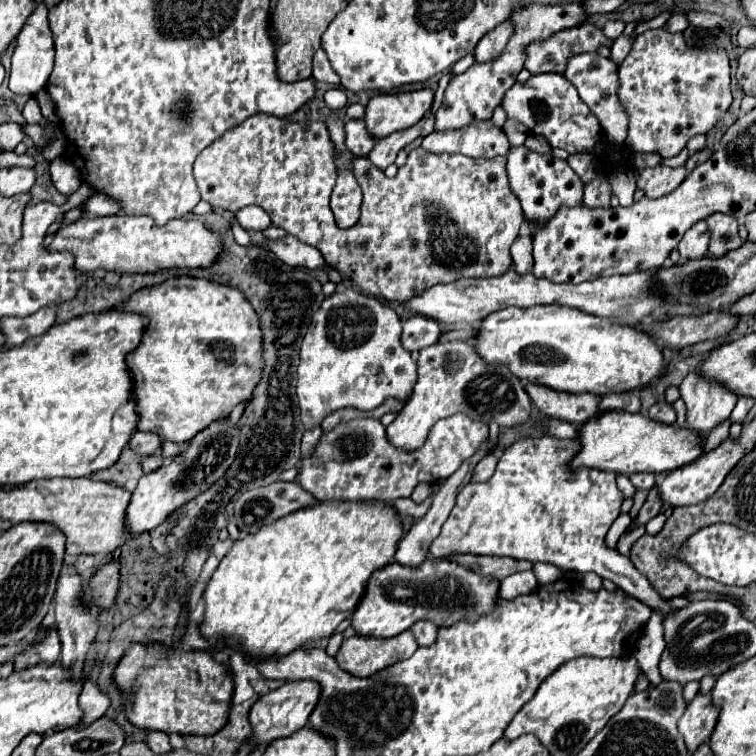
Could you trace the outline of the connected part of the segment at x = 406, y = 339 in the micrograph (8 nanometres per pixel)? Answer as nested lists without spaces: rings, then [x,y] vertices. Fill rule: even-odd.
[[[413,315],[405,321],[401,339],[405,349],[415,353],[415,351],[421,351],[423,347],[437,343],[439,337],[441,337],[441,327],[437,321],[421,317],[421,315]]]

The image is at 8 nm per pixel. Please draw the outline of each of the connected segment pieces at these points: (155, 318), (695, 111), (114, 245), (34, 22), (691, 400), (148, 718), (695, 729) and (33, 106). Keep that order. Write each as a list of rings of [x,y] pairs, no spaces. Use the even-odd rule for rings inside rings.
[[[183,275],[137,291],[121,309],[135,311],[149,319],[149,329],[141,345],[127,355],[127,365],[135,381],[137,411],[141,415],[137,429],[161,433],[165,441],[187,443],[213,421],[229,417],[239,403],[251,401],[253,389],[263,373],[263,333],[257,313],[241,291],[215,281]]]
[[[651,29],[635,39],[631,53],[619,67],[619,97],[629,113],[629,135],[625,145],[631,151],[657,151],[661,157],[675,157],[687,139],[707,133],[731,105],[731,67],[725,49],[693,49],[681,33]]]
[[[113,215],[81,217],[65,225],[53,237],[49,251],[69,251],[75,255],[75,267],[81,273],[95,269],[117,273],[157,273],[159,269],[205,269],[221,255],[221,237],[197,219],[173,219],[159,227],[151,217]]]
[[[39,3],[35,7],[35,11],[29,15],[29,19],[25,21],[25,25],[17,37],[13,63],[11,63],[11,75],[9,75],[9,89],[13,93],[35,95],[39,89],[45,87],[45,83],[53,71],[53,63],[55,63],[55,49],[53,49],[53,37],[51,37],[51,29],[49,29],[49,21],[47,21],[47,7],[45,7],[45,3]]]
[[[699,367],[683,379],[679,389],[681,399],[687,405],[687,423],[701,435],[707,435],[713,427],[725,421],[737,403],[737,395],[729,387],[721,381],[701,377]]]
[[[131,645],[125,657],[119,661],[115,669],[115,683],[133,699],[133,705],[127,709],[127,719],[141,729],[161,731],[161,733],[179,733],[179,735],[213,735],[221,727],[225,727],[231,697],[233,697],[233,673],[227,669],[223,661],[213,657],[207,651],[181,651],[173,653],[149,653],[149,649],[141,649],[141,645]]]
[[[697,693],[695,699],[687,705],[685,715],[679,719],[679,733],[683,735],[689,753],[693,753],[701,743],[709,741],[717,717],[719,707],[713,705],[711,693]]]
[[[33,97],[27,101],[27,105],[23,109],[23,117],[25,117],[27,123],[43,123],[43,115],[41,115],[39,105],[37,105],[37,101]]]

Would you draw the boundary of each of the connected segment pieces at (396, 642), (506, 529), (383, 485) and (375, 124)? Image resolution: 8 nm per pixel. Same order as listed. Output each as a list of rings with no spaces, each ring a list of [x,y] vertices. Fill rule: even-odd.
[[[411,631],[391,639],[355,635],[343,641],[335,661],[341,665],[341,669],[355,677],[371,677],[403,659],[409,659],[417,647],[419,645]]]
[[[549,435],[515,441],[501,455],[489,481],[469,483],[457,493],[457,503],[439,537],[429,545],[429,553],[435,559],[471,553],[543,561],[563,571],[593,571],[663,617],[671,615],[675,609],[635,569],[629,557],[605,545],[605,535],[619,517],[625,497],[617,489],[613,473],[589,467],[573,469],[571,461],[579,451],[579,441]]]
[[[457,413],[437,421],[421,449],[403,451],[387,441],[385,427],[379,419],[365,417],[339,423],[331,431],[323,431],[311,457],[301,459],[297,483],[317,501],[395,501],[399,497],[409,497],[417,483],[433,485],[453,475],[461,461],[469,459],[487,435],[489,429],[483,421],[473,421],[465,417],[465,413]]]
[[[417,89],[397,95],[375,95],[365,109],[365,123],[375,139],[391,135],[393,131],[415,125],[433,105],[431,89]]]

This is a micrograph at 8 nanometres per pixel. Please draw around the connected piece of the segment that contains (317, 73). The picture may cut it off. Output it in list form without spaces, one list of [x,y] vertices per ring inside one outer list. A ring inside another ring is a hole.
[[[319,49],[315,53],[315,59],[313,59],[313,79],[317,81],[325,81],[325,83],[331,83],[331,85],[339,85],[339,75],[333,71],[329,59],[327,59],[327,53],[323,49]]]

